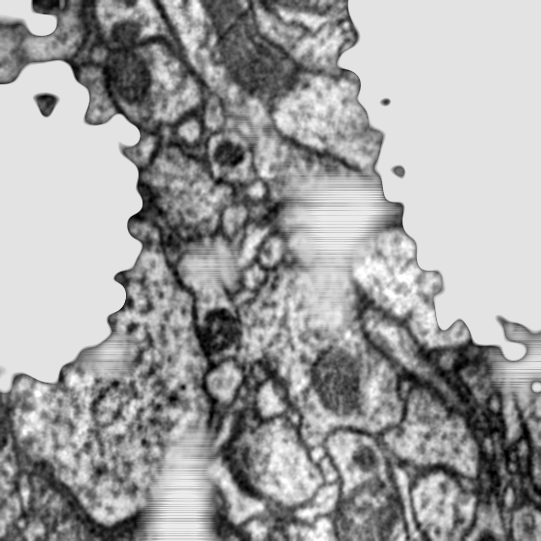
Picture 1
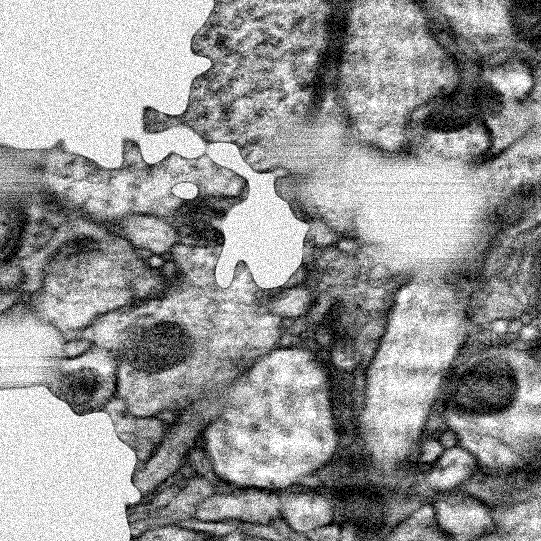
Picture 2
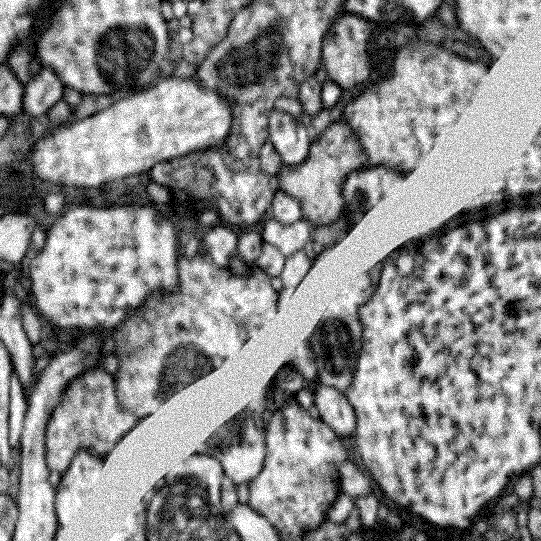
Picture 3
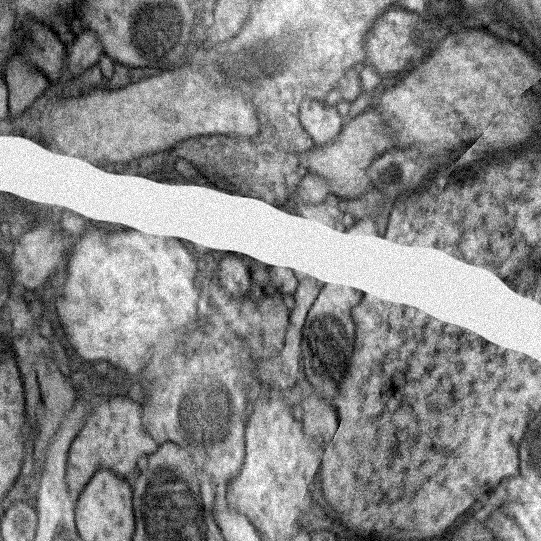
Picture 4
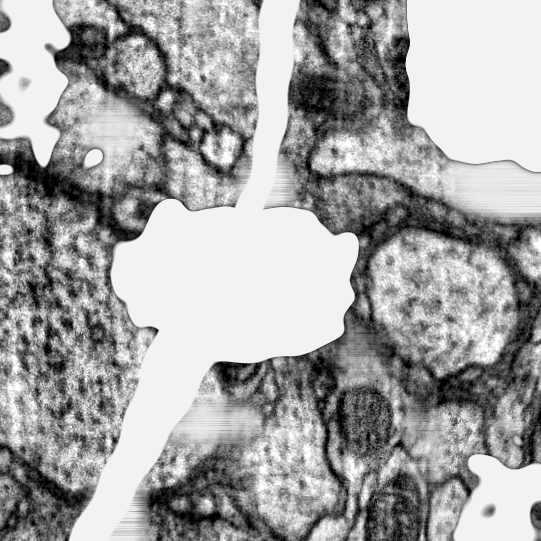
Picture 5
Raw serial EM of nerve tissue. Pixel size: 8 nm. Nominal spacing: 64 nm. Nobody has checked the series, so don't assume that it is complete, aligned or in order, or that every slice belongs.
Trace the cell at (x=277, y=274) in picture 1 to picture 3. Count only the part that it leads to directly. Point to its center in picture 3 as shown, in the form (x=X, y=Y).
(x=178, y=354)

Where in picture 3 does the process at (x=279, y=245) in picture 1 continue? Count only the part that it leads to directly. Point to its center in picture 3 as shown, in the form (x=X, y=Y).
(x=248, y=244)

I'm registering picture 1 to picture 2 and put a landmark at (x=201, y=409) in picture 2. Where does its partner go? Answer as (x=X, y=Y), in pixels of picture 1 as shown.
(x=402, y=352)

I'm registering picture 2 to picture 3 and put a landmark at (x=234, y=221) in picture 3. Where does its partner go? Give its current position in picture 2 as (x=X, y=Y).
(x=308, y=289)

